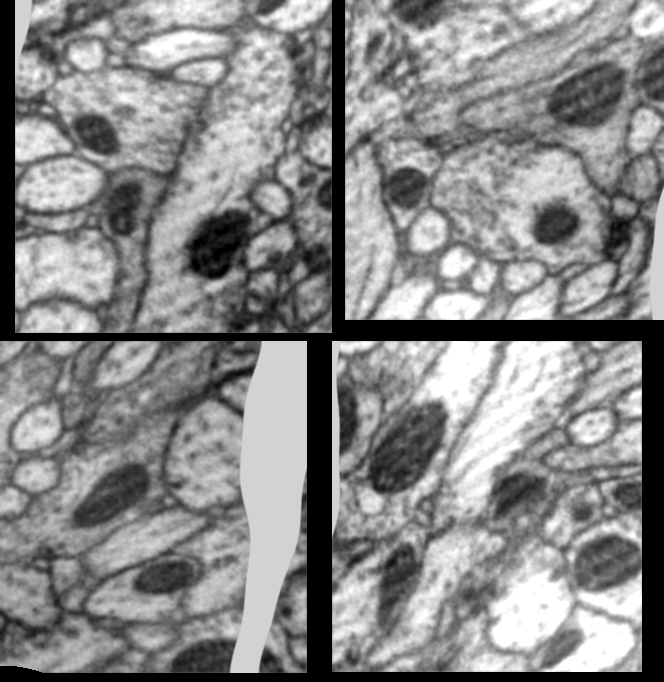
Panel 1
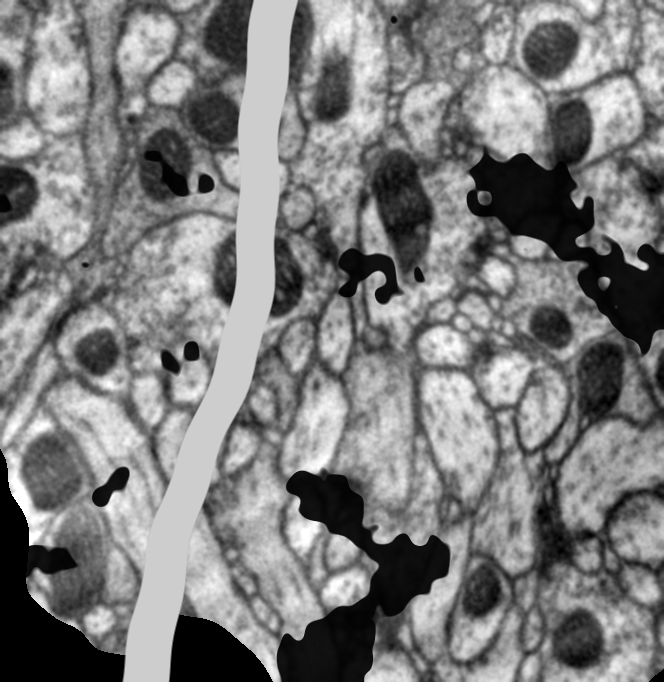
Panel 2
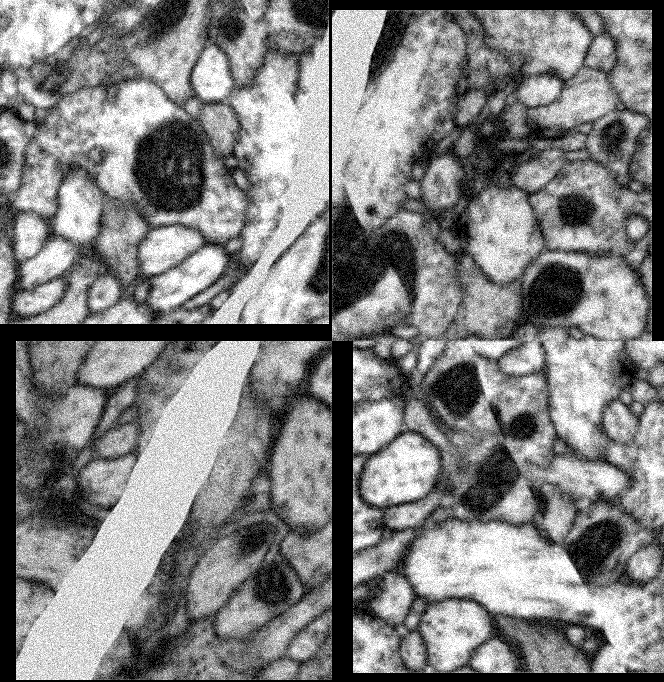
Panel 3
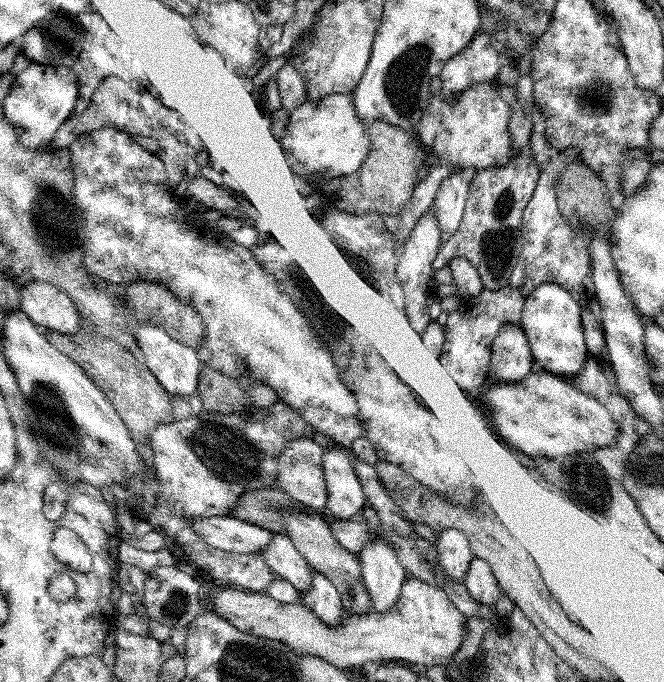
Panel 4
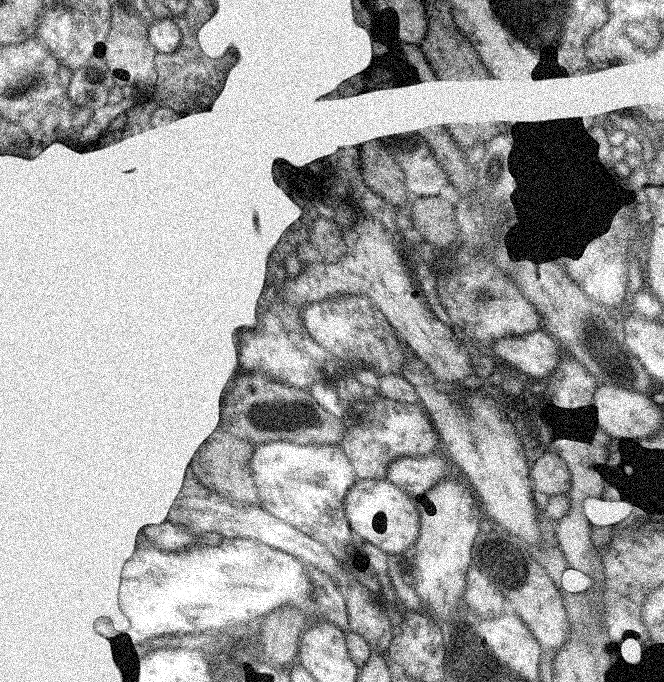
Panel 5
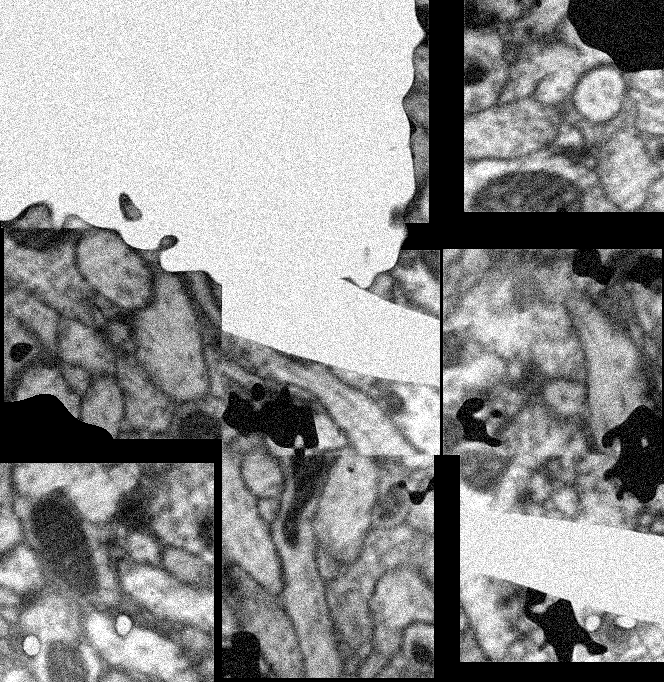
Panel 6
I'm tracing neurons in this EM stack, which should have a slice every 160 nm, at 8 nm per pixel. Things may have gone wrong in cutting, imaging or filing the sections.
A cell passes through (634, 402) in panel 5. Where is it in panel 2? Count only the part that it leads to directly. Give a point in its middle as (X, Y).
(310, 445)

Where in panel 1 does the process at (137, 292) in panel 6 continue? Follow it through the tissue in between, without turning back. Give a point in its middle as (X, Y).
(63, 183)

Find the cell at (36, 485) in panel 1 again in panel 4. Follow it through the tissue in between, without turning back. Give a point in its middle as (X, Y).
(453, 556)

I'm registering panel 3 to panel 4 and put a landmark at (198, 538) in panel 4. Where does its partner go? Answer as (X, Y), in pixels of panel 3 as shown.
(58, 146)

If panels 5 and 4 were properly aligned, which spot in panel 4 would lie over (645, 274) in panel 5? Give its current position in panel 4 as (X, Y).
(266, 592)

